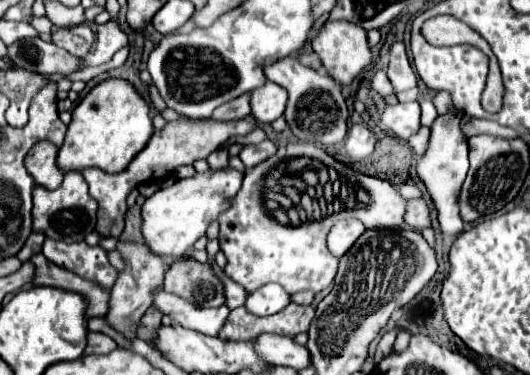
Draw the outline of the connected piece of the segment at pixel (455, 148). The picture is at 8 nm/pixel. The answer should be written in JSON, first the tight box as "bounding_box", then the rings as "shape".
{"bounding_box":[417,111,469,235],"shape":[[[449,111],[445,115],[439,115],[431,127],[429,147],[427,147],[425,155],[417,161],[417,175],[423,179],[427,191],[437,207],[443,235],[459,235],[465,227],[465,223],[459,215],[459,207],[457,207],[459,191],[461,191],[461,185],[463,185],[467,169],[469,169],[467,137],[463,135],[463,131],[459,127],[461,117],[463,117],[463,113],[459,113],[459,111]]]}

